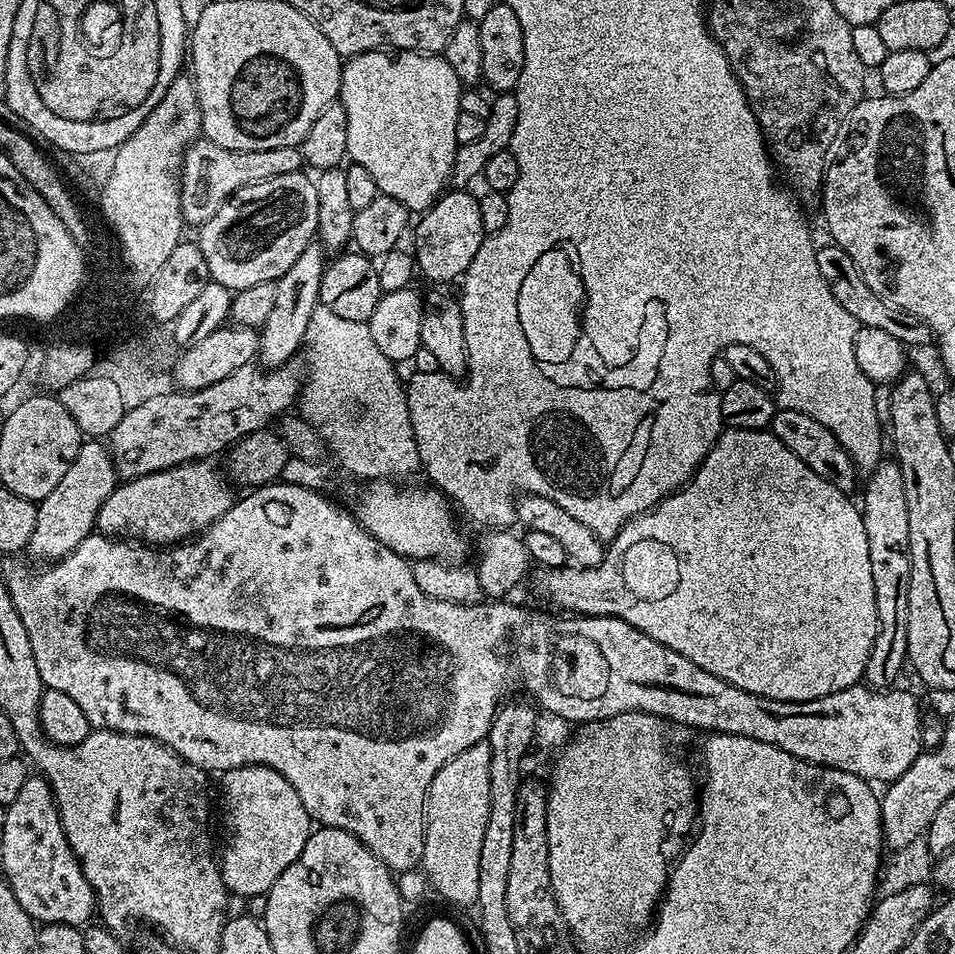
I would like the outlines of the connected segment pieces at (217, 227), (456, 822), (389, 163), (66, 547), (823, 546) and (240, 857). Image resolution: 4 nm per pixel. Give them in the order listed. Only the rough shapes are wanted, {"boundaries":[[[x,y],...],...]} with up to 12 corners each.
{"boundaries":[[[303,171],[235,192],[199,225],[209,277],[278,281],[313,243]],[[487,743],[430,782],[422,871],[475,905],[490,814]],[[443,55],[340,69],[347,159],[423,214],[449,187],[462,85]],[[85,439],[37,503],[27,555],[63,560],[93,535],[118,477]],[[717,435],[532,588],[762,698],[861,683],[864,513]],[[270,766],[223,773],[224,885],[263,897],[314,821]]]}

